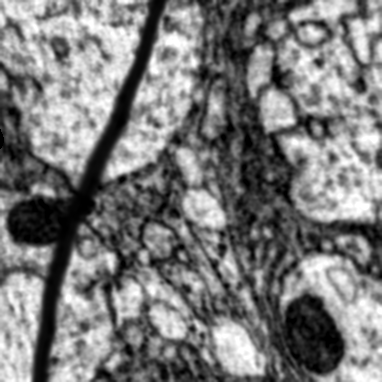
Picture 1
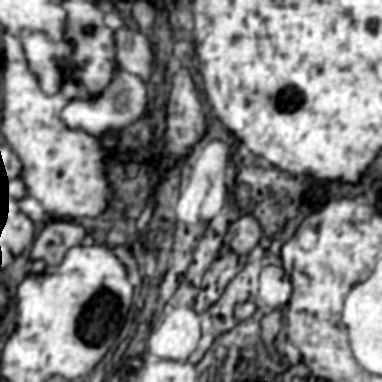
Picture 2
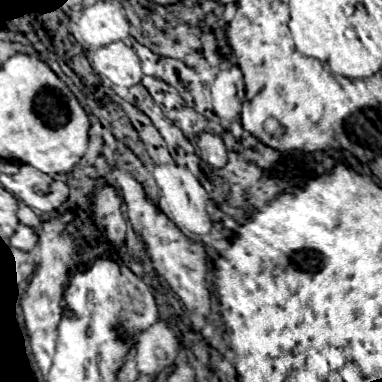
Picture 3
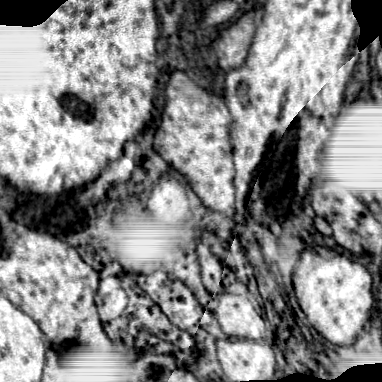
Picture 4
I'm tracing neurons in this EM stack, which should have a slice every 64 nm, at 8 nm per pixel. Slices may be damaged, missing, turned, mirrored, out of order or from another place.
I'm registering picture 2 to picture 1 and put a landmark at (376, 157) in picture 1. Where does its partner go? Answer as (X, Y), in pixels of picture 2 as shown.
(40, 154)

